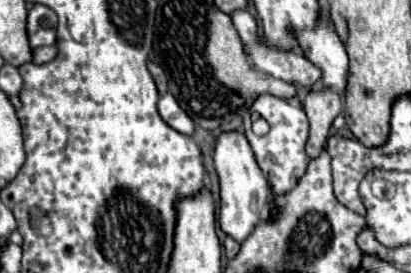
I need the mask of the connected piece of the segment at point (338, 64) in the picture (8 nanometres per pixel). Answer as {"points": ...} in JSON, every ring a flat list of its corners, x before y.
{"points":[[320,17,316,29,298,33,298,45,304,57,322,71,322,85,338,93,344,101,348,87,348,57,332,25]]}

